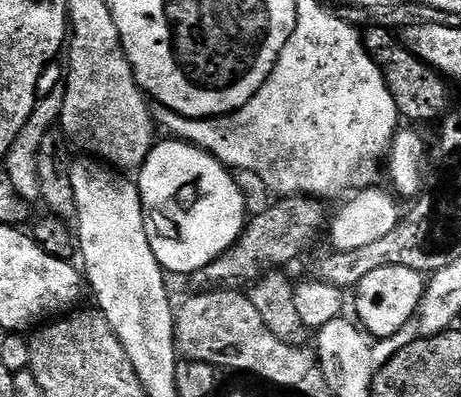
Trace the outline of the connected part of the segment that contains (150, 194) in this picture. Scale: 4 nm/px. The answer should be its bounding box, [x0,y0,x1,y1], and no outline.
[136,139,248,275]

